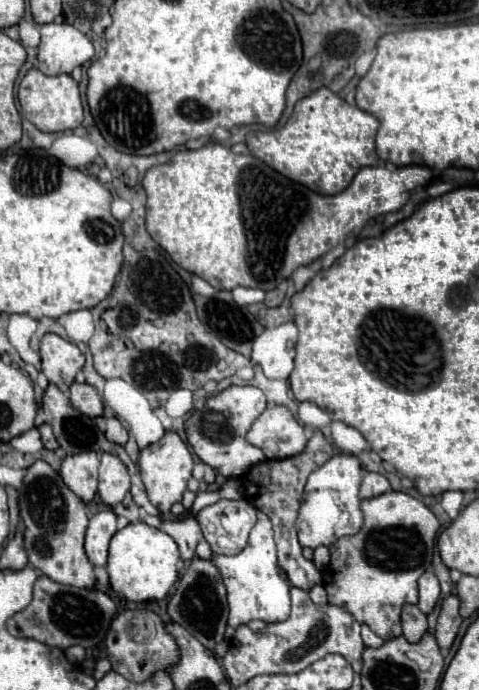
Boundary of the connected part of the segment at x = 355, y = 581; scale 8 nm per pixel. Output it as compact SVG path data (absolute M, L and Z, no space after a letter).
M388 491L364 499L362 513L362 529L330 545L332 559L324 587L330 605L346 609L358 623L368 625L376 635L388 641L402 635L402 607L418 603L416 581L432 565L434 537L440 529L440 521L422 501L402 491Z

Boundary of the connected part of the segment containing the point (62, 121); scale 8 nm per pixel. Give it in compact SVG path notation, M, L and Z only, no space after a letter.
M30 69L26 73L26 77L20 81L18 101L22 107L22 117L28 119L32 125L36 125L44 133L58 133L58 131L76 129L84 119L78 83L66 73L56 75L56 77L48 77L38 69Z

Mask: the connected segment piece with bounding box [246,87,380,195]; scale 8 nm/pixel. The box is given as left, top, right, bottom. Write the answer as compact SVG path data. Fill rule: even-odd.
M322 87L296 103L292 117L288 119L288 123L282 129L252 131L246 135L246 145L254 157L266 161L272 169L276 169L284 177L288 177L296 183L302 183L320 195L336 195L350 185L350 181L354 179L358 169L378 165L380 159L378 159L376 147L374 147L376 131L378 131L378 121L370 113L364 113L358 107L344 103L328 87Z

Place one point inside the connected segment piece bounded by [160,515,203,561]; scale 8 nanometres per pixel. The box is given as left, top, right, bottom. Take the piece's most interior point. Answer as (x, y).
(186, 532)

